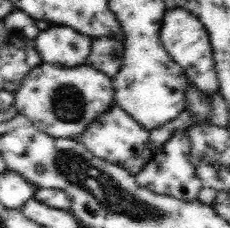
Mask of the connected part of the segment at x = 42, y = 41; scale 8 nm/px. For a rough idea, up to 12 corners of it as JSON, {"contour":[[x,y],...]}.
{"contour":[[52,25],[37,35],[43,63],[88,64],[92,38]]}

